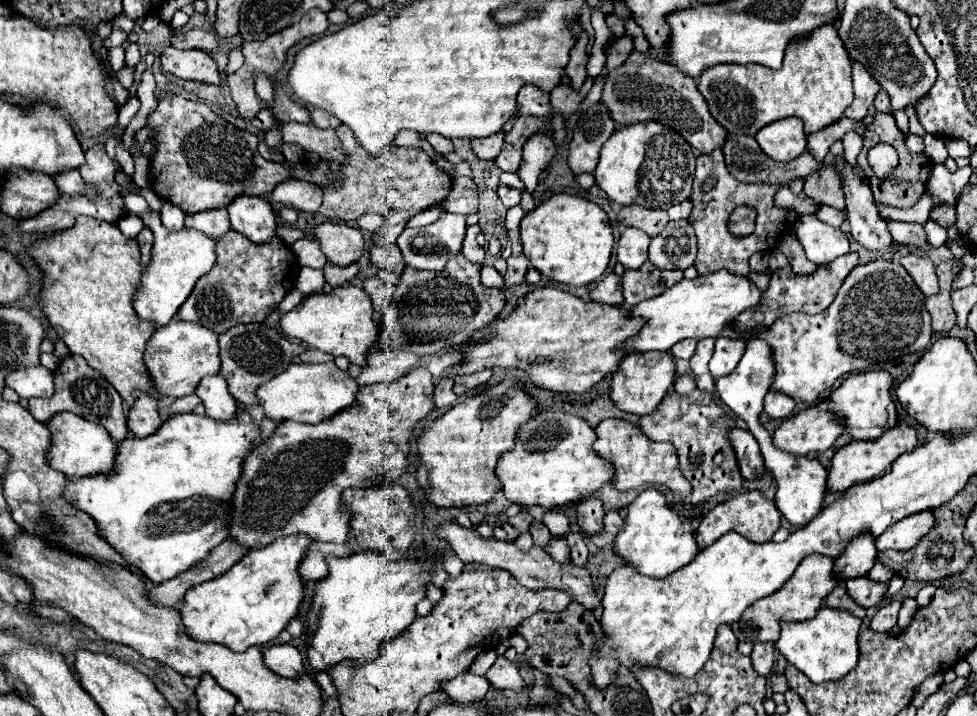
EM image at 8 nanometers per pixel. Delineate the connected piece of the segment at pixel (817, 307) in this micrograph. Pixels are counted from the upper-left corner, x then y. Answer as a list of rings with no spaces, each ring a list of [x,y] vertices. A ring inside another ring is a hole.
[[[850,251],[848,255],[836,257],[828,265],[820,265],[816,269],[816,273],[812,273],[812,275],[796,275],[790,265],[774,271],[770,287],[764,291],[764,303],[760,303],[760,307],[756,307],[756,311],[748,311],[748,315],[740,315],[740,319],[736,319],[736,323],[734,323],[734,327],[740,329],[740,331],[752,331],[752,329],[758,329],[762,325],[770,327],[784,313],[802,311],[802,313],[812,315],[812,313],[824,311],[834,301],[834,297],[836,297],[842,281],[846,279],[846,275],[856,265],[858,265],[858,253]]]

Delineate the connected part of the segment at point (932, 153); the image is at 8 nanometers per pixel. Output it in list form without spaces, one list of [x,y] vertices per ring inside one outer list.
[[[927,133],[924,136],[924,153],[933,163],[944,163],[948,157],[948,151],[941,137]]]

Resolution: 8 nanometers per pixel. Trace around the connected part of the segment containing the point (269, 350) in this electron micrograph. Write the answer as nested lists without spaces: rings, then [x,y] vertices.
[[[240,323],[222,333],[218,341],[220,341],[220,359],[222,359],[220,373],[224,375],[232,397],[246,407],[258,405],[256,389],[260,387],[260,383],[266,383],[278,373],[282,373],[290,365],[292,357],[306,351],[302,343],[290,343],[278,329],[268,327],[266,323]]]

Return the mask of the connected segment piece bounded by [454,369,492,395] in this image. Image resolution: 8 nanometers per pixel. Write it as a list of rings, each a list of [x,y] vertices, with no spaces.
[[[484,369],[484,371],[474,373],[474,375],[456,375],[454,377],[454,381],[456,381],[454,383],[454,393],[456,395],[462,395],[462,393],[474,389],[474,387],[480,387],[480,385],[488,383],[490,377],[492,377],[492,371],[490,369]]]

